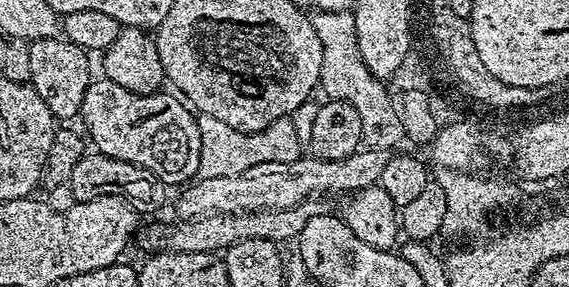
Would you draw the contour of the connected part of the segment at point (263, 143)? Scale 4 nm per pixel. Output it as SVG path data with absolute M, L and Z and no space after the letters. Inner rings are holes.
M206 116L200 120L201 155L198 174L202 178L225 177L234 173L245 172L255 165L267 164L268 161L290 163L302 158L303 137L299 135L293 119L285 116L276 119L268 127L256 132L232 129L218 118ZM302 147L302 151L301 151Z

